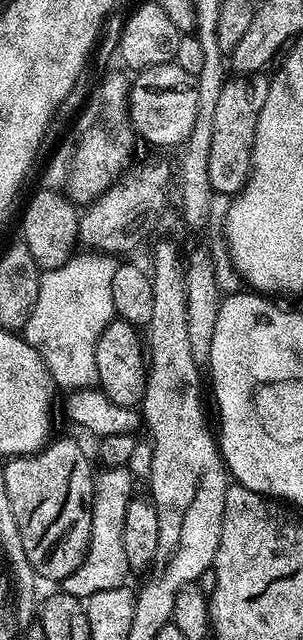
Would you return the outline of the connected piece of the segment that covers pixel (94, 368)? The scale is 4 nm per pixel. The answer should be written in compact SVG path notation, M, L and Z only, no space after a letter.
M108 253L80 254L73 254L66 265L41 274L38 301L34 301L34 309L22 332L23 339L46 361L53 384L57 388L65 387L68 393L99 384L98 341L116 313L114 299L110 297L110 281L114 281L117 260Z

